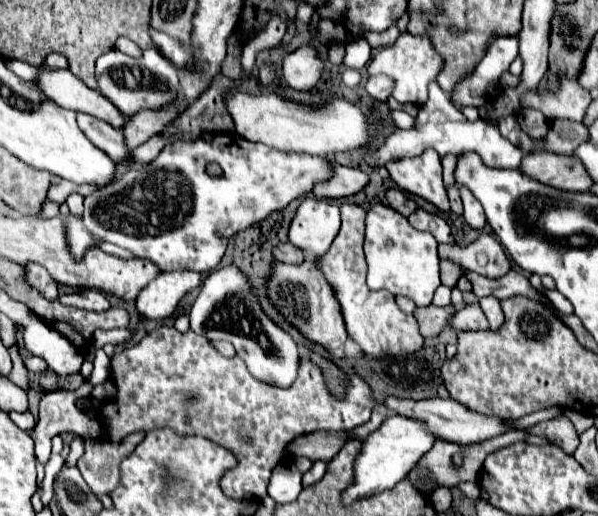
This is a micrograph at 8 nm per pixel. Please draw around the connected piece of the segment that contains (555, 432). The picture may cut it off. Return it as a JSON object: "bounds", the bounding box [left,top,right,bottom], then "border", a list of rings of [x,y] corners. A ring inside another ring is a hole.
{"bounds":[524,415,580,455],"border":[[[560,415],[558,419],[552,421],[544,421],[538,425],[532,425],[528,429],[524,429],[528,435],[536,435],[536,437],[544,437],[548,443],[560,447],[564,453],[574,455],[576,447],[580,445],[578,433],[574,429],[574,425],[570,423],[570,419],[566,415]]]}

